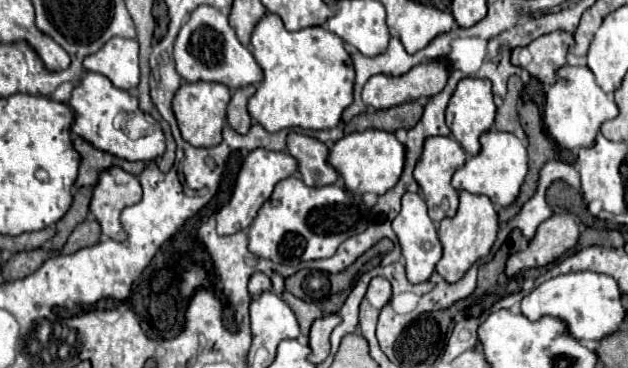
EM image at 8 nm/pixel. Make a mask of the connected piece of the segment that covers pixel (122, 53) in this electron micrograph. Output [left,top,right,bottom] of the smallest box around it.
[83,37,139,91]

